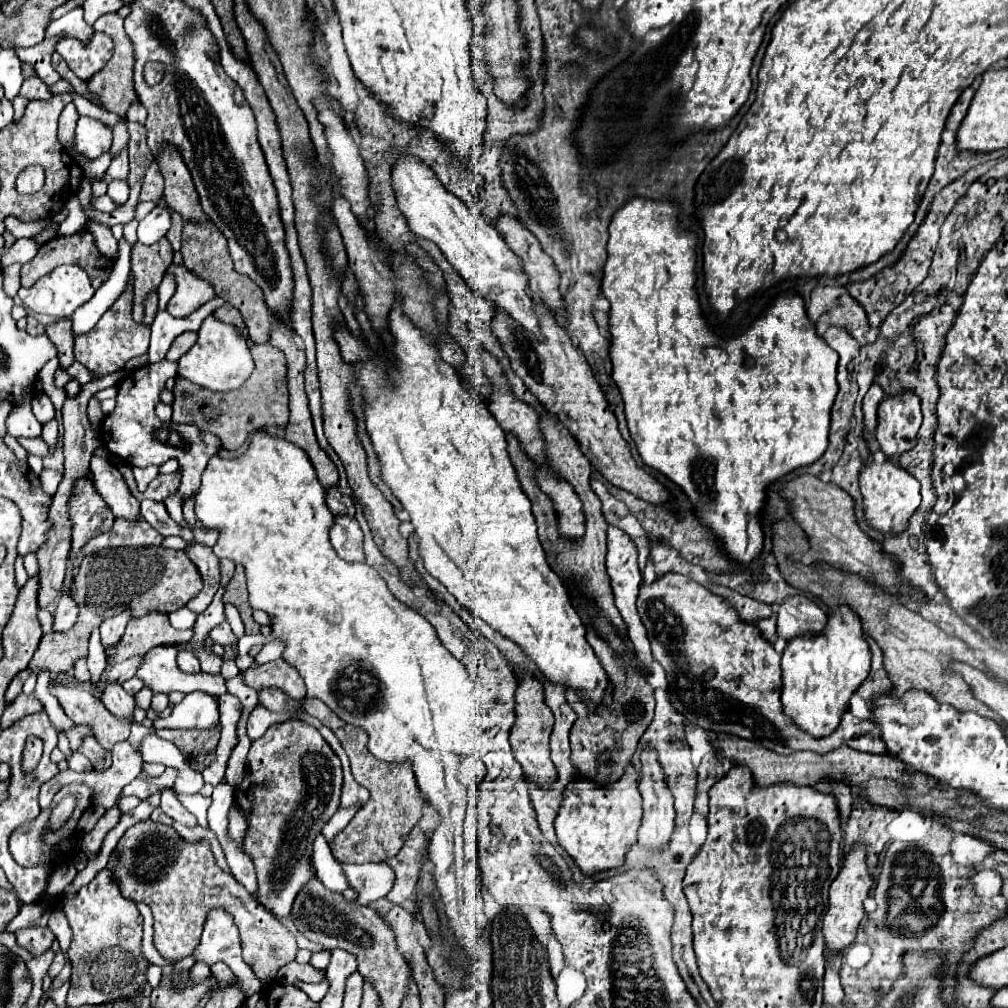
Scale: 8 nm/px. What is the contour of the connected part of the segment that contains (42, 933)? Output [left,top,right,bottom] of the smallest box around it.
[15,927,55,956]

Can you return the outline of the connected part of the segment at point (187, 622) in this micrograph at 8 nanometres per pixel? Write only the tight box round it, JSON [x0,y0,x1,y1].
[169,606,197,630]

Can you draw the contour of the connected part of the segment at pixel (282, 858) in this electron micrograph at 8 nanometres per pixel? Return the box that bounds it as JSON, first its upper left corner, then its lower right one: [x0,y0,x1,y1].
[235,720,343,920]

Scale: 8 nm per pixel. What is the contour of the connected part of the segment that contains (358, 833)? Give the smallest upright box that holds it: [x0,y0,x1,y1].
[303,698,425,864]

